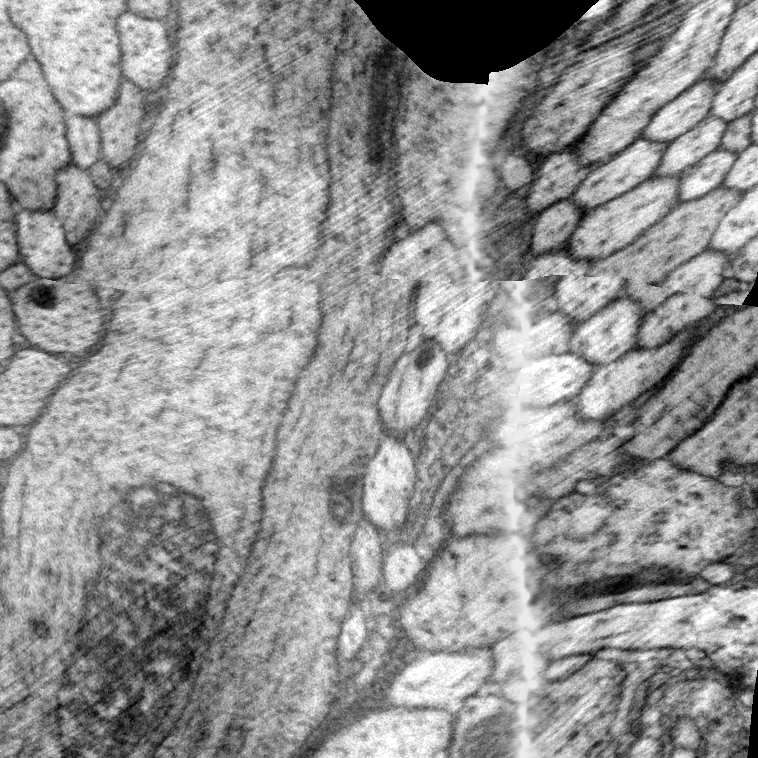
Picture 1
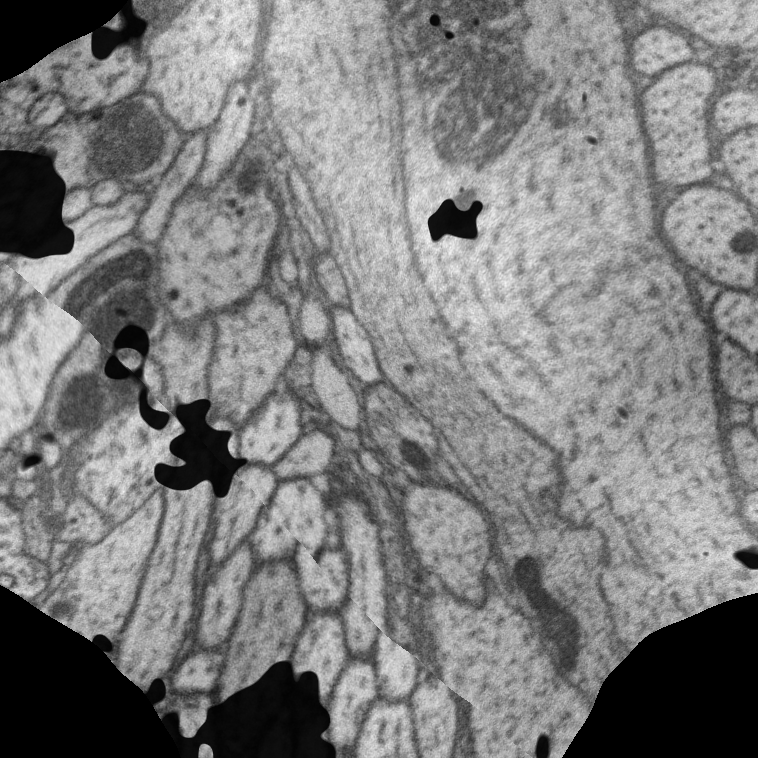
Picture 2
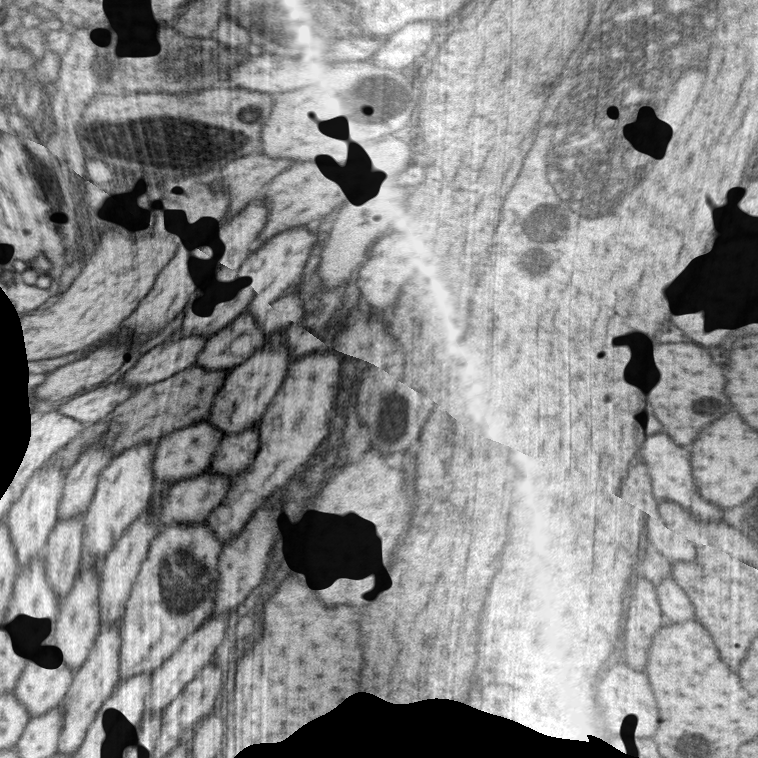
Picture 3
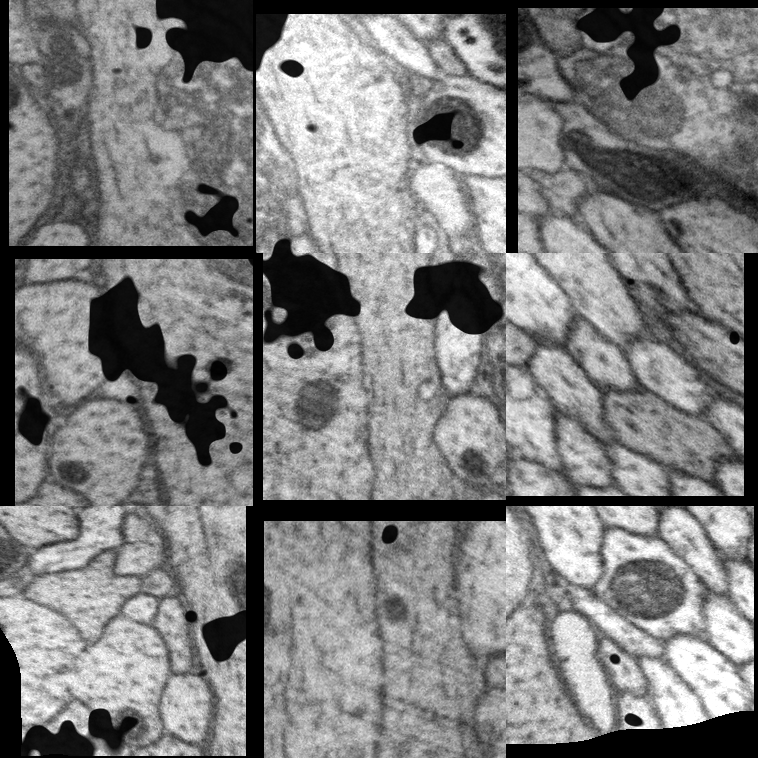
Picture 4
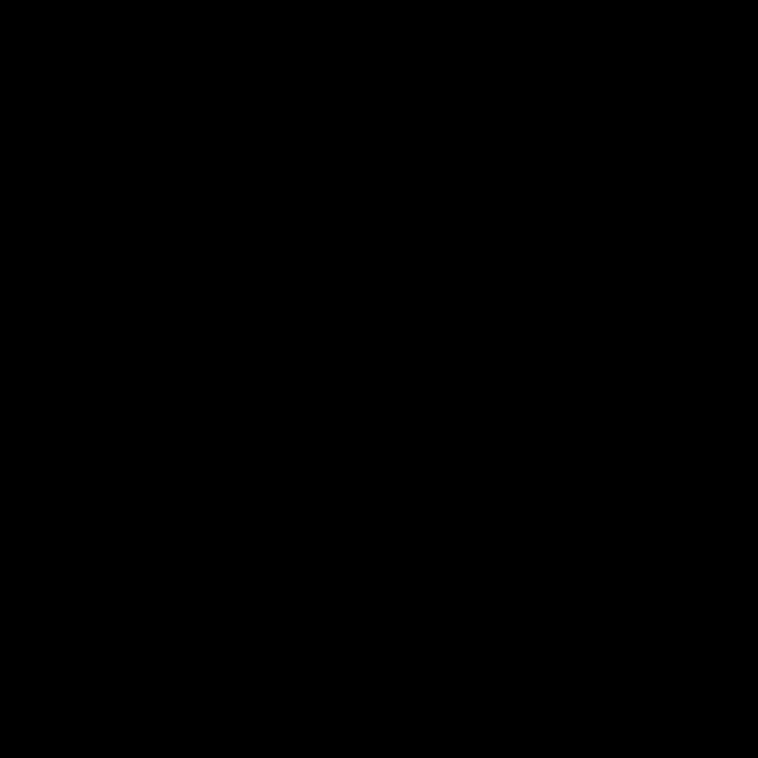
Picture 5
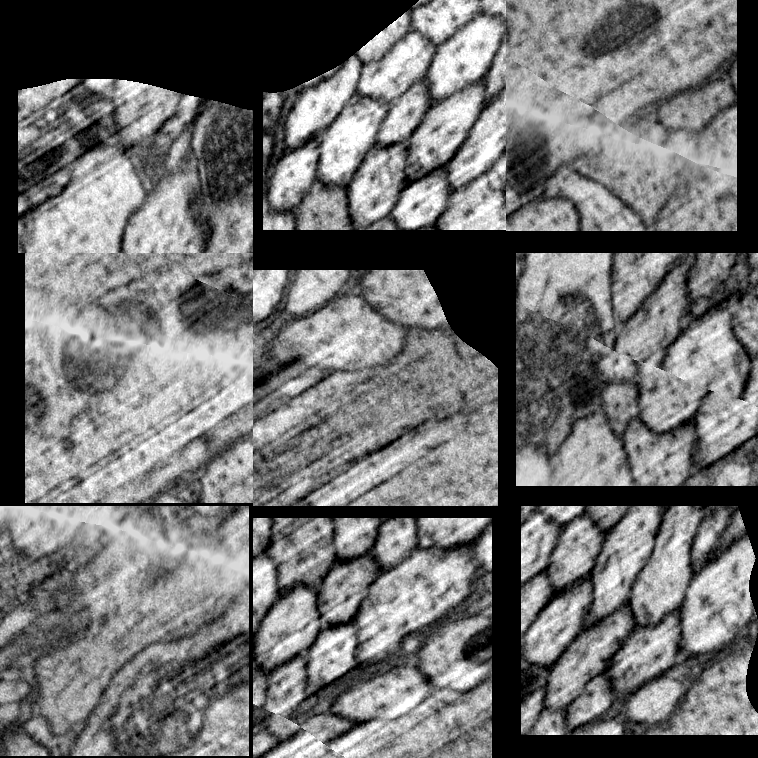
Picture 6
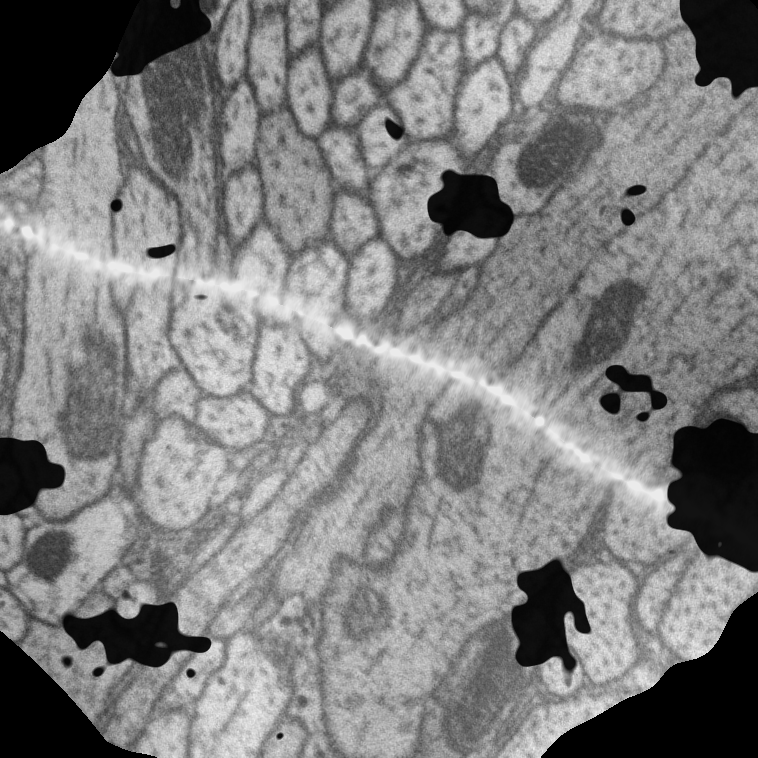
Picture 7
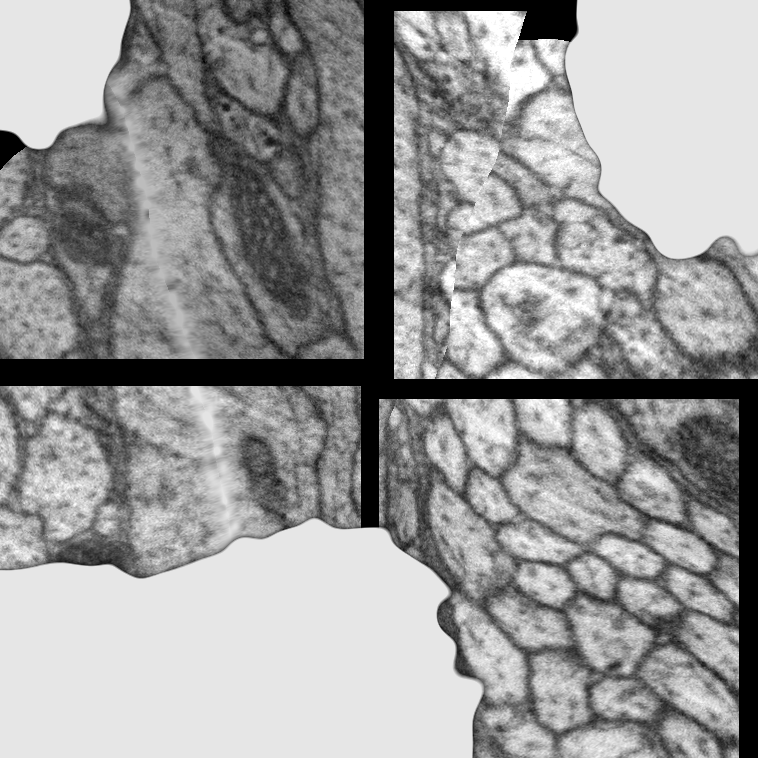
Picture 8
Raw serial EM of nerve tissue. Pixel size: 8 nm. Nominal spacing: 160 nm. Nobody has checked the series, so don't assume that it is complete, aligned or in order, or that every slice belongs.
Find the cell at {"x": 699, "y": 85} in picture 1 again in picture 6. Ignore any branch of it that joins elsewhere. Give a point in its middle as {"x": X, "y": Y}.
{"x": 419, "y": 207}

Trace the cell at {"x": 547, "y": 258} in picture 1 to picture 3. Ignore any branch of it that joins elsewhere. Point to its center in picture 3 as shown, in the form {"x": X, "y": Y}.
{"x": 246, "y": 392}

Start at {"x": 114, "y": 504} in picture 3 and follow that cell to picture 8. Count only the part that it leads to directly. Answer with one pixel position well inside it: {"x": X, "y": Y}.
{"x": 635, "y": 560}

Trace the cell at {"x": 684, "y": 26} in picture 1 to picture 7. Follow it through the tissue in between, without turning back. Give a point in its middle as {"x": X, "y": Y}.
{"x": 423, "y": 102}

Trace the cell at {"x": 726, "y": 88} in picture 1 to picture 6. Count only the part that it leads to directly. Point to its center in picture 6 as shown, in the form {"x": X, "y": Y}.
{"x": 441, "y": 132}

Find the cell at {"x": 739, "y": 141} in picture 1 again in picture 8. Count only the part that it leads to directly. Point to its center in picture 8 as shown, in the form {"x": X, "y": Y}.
{"x": 691, "y": 588}

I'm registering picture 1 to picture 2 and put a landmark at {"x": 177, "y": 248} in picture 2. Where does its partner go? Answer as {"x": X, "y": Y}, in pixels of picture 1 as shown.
{"x": 489, "y": 635}

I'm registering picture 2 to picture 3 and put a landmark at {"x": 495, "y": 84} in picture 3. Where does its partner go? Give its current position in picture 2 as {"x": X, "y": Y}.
{"x": 333, "y": 81}

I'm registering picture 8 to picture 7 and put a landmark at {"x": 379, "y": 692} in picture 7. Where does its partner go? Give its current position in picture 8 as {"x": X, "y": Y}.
{"x": 160, "y": 119}

